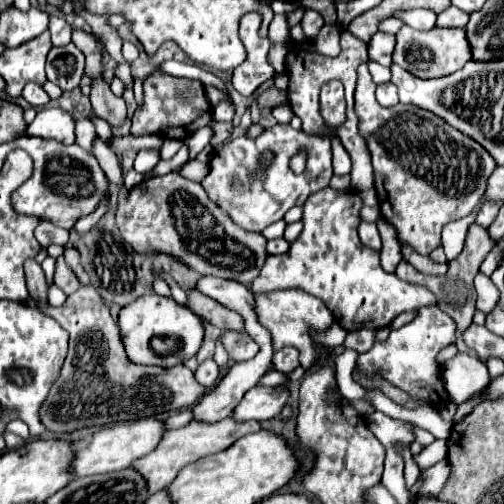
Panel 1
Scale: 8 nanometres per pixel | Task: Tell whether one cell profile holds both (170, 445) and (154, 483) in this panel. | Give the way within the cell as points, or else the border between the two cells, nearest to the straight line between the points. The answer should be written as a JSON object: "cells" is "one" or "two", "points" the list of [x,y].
{"cells":"one","points":[[156,464]]}

